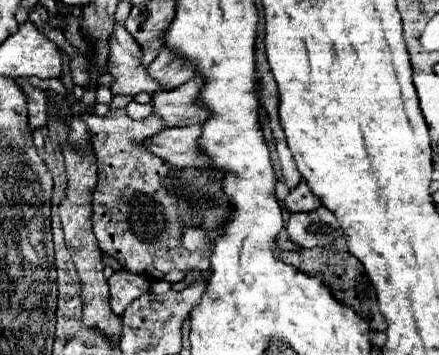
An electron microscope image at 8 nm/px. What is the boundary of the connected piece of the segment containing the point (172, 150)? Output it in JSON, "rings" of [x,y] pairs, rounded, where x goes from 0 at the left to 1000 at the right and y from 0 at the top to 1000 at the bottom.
{"rings":[[[460,349],[419,355],[419,361],[374,361],[355,383],[337,389],[328,406],[337,406],[342,428],[355,439],[369,439],[401,473],[474,473],[483,468],[478,451],[469,451],[469,428],[451,417],[451,383],[460,377]]]}

